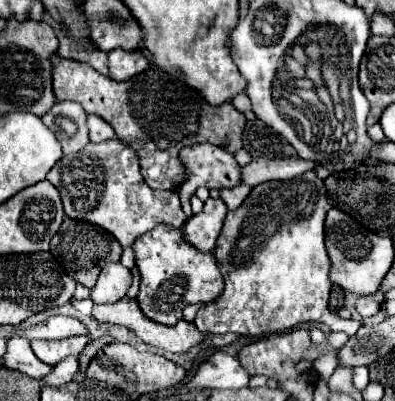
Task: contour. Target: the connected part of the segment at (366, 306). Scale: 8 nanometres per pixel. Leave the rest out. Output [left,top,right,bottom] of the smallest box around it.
[355,297,379,317]

